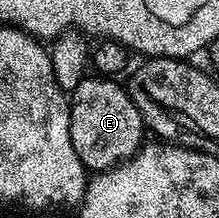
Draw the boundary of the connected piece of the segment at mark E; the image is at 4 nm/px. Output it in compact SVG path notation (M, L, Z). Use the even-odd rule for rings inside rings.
M86 76L76 90L71 91L70 140L85 171L113 170L133 158L145 141L146 127L142 116L127 89L118 83L103 76Z

